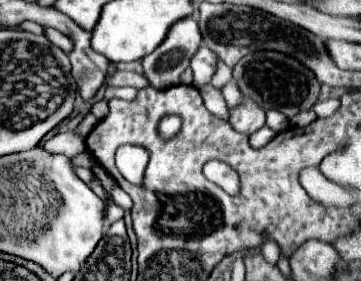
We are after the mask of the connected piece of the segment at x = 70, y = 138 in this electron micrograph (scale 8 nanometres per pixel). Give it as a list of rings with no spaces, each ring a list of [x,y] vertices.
[[[63,132],[63,134],[55,134],[51,136],[45,146],[45,150],[49,150],[51,154],[65,154],[67,158],[73,158],[75,152],[85,152],[87,146],[85,146],[85,136],[81,138],[79,134],[75,132]]]

